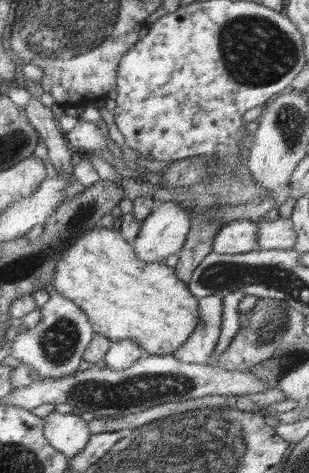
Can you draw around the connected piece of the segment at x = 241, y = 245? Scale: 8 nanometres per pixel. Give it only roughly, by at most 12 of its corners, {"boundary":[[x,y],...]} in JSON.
{"boundary":[[236,219],[222,225],[212,251],[220,255],[258,248],[258,223]]}

